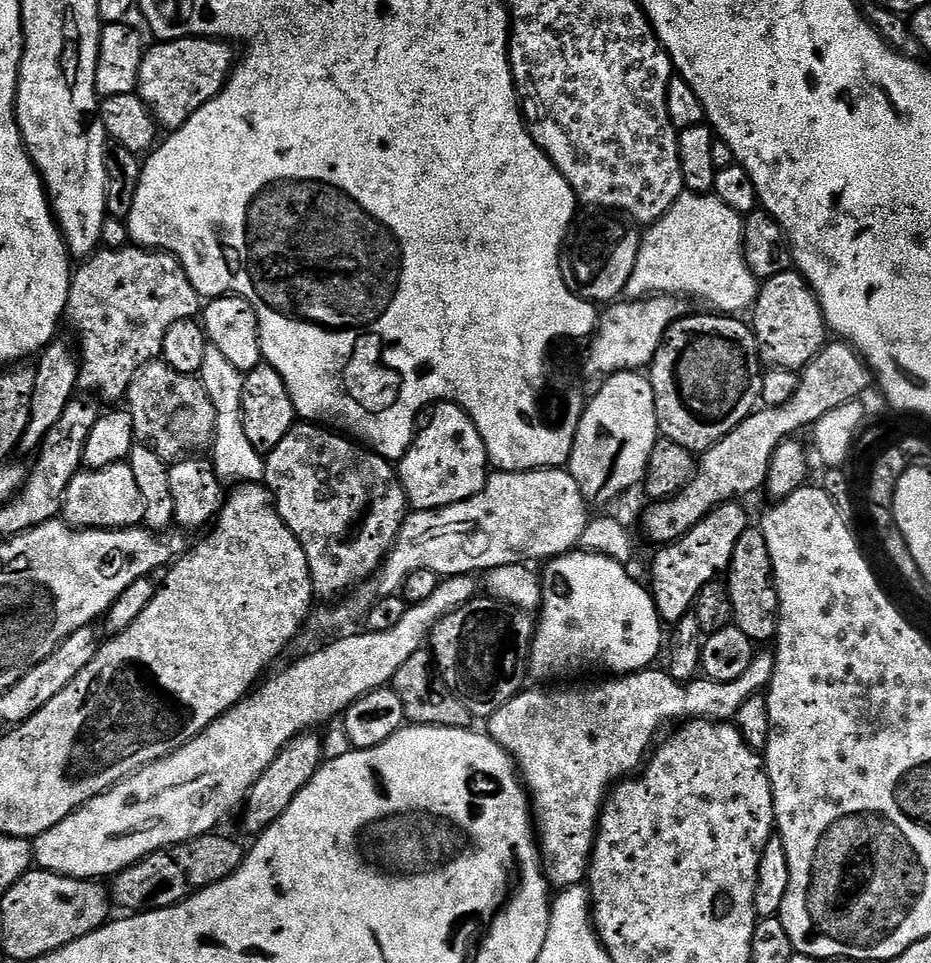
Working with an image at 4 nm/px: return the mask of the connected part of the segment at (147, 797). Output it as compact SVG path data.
M472 574L441 579L434 594L430 594L426 602L409 606L406 614L402 614L402 622L398 622L398 626L393 626L391 630L360 630L357 636L344 636L341 640L294 661L289 668L282 669L266 684L261 683L251 695L228 712L223 712L213 724L206 726L206 730L202 730L176 752L147 764L145 768L139 768L125 780L118 781L110 790L74 809L69 816L62 818L62 822L58 822L58 826L50 826L50 830L35 837L32 846L35 867L75 880L104 878L100 876L113 878L150 854L215 833L219 829L216 827L235 808L237 811L243 805L258 778L262 778L270 762L278 758L278 754L293 738L309 730L319 729L319 724L334 719L336 715L337 719L367 692L391 685L394 674L398 674L406 658L425 647L434 625L454 609L477 599L476 580L477 577Z

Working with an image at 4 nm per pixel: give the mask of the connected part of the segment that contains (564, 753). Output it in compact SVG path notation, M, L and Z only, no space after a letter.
M757 651L752 657L750 666L746 666L746 674L742 674L730 682L697 678L688 681L686 684L680 684L674 678L670 678L668 671L660 669L659 672L658 669L659 667L653 666L645 668L642 672L629 672L627 676L604 678L604 681L602 681L601 684L588 684L585 688L552 686L549 687L552 689L547 692L547 690L544 689L547 687L536 686L536 689L534 689L533 692L531 692L531 690L525 690L520 692L514 698L510 698L510 702L506 702L506 706L498 706L498 710L494 710L494 714L487 717L487 735L491 736L494 742L498 742L498 746L502 746L506 749L506 751L512 756L513 760L516 761L516 767L522 777L523 783L526 785L527 791L530 793L530 807L534 813L534 828L538 833L538 847L543 863L546 865L548 883L553 889L563 890L570 886L574 886L575 884L585 883L588 874L588 866L592 859L592 846L596 842L596 829L600 818L600 809L603 808L604 801L610 789L613 787L614 782L619 782L625 779L629 774L636 774L641 771L646 757L653 751L654 745L657 743L656 735L659 734L660 727L662 727L667 720L687 722L693 718L703 718L713 722L731 721L738 714L738 710L742 707L742 702L746 702L752 696L763 693L765 689L767 689L774 672L774 655L771 651Z

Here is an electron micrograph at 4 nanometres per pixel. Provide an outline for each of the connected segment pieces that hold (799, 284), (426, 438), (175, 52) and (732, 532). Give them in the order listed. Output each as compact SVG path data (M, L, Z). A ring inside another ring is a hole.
M789 270L782 274L774 274L774 278L763 281L759 285L754 297L756 309L753 310L753 320L750 320L750 327L756 337L758 355L765 365L774 368L791 368L803 370L826 343L826 325L820 304L816 301L816 294L809 288L803 276L795 270Z
M440 402L434 411L436 413L429 418L428 425L415 433L408 452L398 462L404 497L413 509L421 512L445 508L478 494L490 475L490 461L482 434L478 434L464 409L459 404Z
M184 36L180 40L165 40L153 45L142 58L135 93L152 111L161 129L175 130L224 88L234 67L233 45L220 38L196 36Z
M743 503L719 504L684 537L672 544L663 545L657 551L660 553L652 560L650 591L660 619L665 625L675 626L683 616L689 615L698 590L727 573L734 546L738 546L738 538L742 538L742 534L750 527L750 520L740 504Z

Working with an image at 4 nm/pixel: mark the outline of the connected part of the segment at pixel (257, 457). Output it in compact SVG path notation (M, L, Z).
M214 347L206 350L206 359L198 373L198 379L204 385L206 394L214 406L216 415L216 433L210 445L210 463L216 469L216 475L229 485L258 484L264 478L265 457L254 446L250 446L250 438L246 438L244 419L242 418L242 390L245 373L237 368Z

